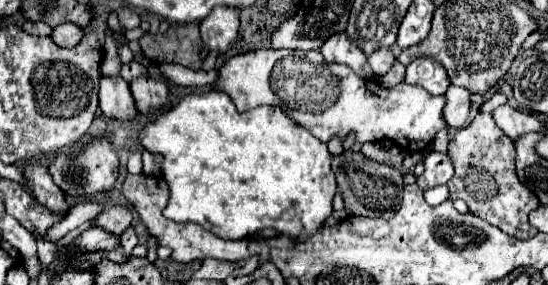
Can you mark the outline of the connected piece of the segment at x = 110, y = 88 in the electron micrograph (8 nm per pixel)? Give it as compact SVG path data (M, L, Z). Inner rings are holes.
M117 76L117 78L101 78L101 90L99 90L99 106L103 114L111 120L119 122L131 122L137 116L135 100L131 96L129 84Z

